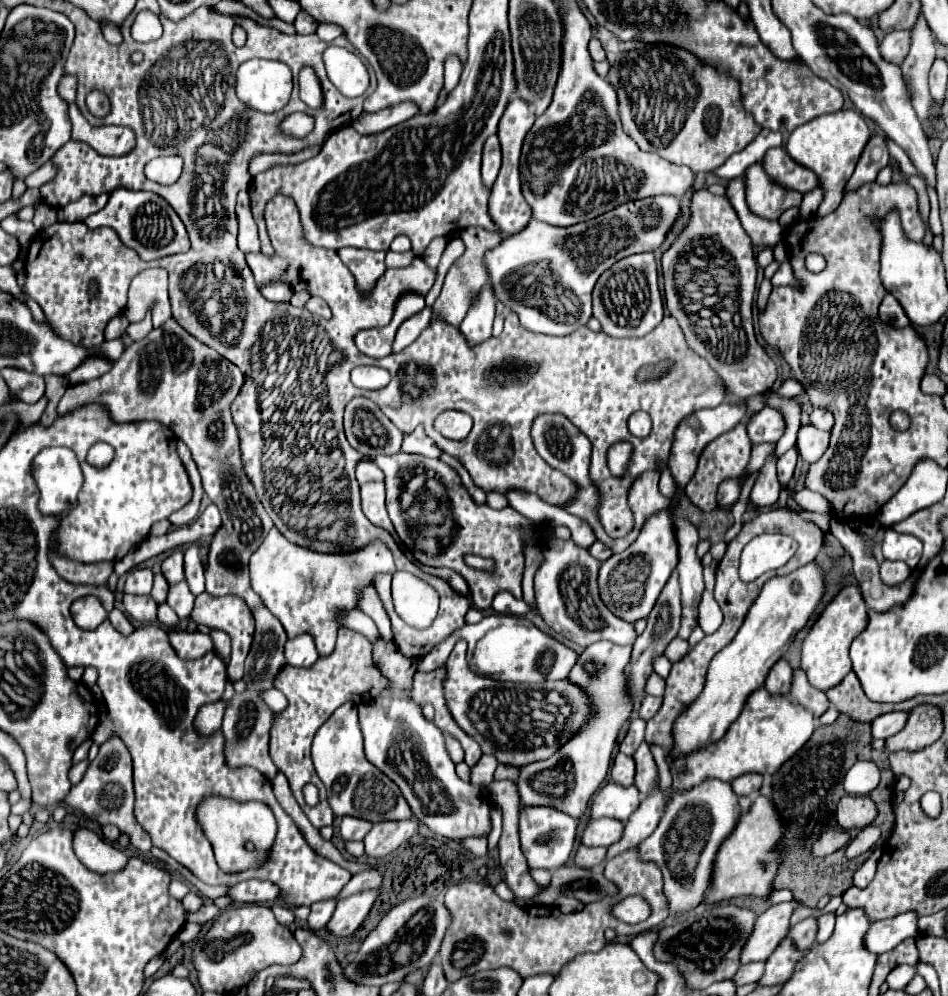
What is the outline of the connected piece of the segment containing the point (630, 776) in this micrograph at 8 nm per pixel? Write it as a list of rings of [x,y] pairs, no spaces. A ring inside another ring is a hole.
[[[618,752],[614,758],[614,766],[612,766],[610,776],[614,782],[618,782],[622,786],[634,784],[634,758]]]

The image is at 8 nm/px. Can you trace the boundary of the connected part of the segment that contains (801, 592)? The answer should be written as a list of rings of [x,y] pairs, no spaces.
[[[814,560],[786,576],[770,578],[752,608],[748,610],[742,628],[734,640],[720,650],[710,664],[706,686],[698,700],[682,712],[674,724],[674,752],[670,758],[684,756],[686,752],[716,742],[724,736],[726,728],[742,712],[748,696],[762,688],[770,668],[786,654],[796,634],[808,624],[818,604],[826,594],[826,572]]]

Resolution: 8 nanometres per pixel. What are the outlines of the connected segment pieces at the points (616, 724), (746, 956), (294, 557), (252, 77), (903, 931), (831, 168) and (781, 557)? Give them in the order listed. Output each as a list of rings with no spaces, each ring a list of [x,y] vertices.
[[[596,642],[588,646],[570,672],[570,680],[582,686],[594,702],[592,722],[564,744],[552,758],[528,764],[520,770],[518,794],[524,806],[548,806],[580,820],[588,808],[590,796],[604,784],[610,770],[610,756],[622,724],[630,718],[630,698],[626,692],[624,668],[630,662],[632,646]]]
[[[790,900],[790,902],[774,904],[764,914],[760,914],[756,920],[754,932],[742,950],[740,962],[746,964],[754,960],[766,960],[770,952],[774,952],[774,948],[788,936],[790,918],[794,910],[800,906],[802,906],[800,902]]]
[[[272,528],[268,532],[266,540],[262,542],[262,546],[250,556],[250,584],[252,584],[252,590],[262,598],[264,606],[284,624],[284,630],[288,632],[288,638],[294,638],[294,636],[304,634],[304,632],[312,634],[320,656],[326,656],[334,650],[336,632],[340,628],[340,624],[336,624],[334,610],[338,610],[338,608],[352,610],[356,606],[356,590],[360,586],[370,584],[372,578],[378,572],[394,572],[394,570],[396,570],[396,566],[394,566],[394,560],[392,560],[392,552],[380,540],[372,540],[360,552],[334,556],[334,554],[318,554],[318,552],[312,552],[312,550],[302,548],[298,544],[292,544],[290,540],[284,538],[284,534],[278,528]]]
[[[248,60],[238,68],[238,98],[260,112],[282,110],[292,92],[292,72],[276,60]]]
[[[904,912],[900,916],[878,920],[872,924],[872,928],[866,934],[866,948],[872,952],[890,952],[896,948],[896,944],[904,942],[906,938],[916,938],[918,932],[918,914],[916,912]]]
[[[838,110],[826,116],[818,116],[808,124],[798,126],[786,140],[788,154],[802,166],[814,170],[820,178],[820,188],[824,190],[824,200],[818,208],[818,216],[828,216],[842,202],[842,188],[852,176],[868,140],[870,128],[866,120],[854,110]]]
[[[762,534],[753,538],[740,558],[740,578],[744,582],[756,580],[768,570],[784,566],[797,551],[797,543],[781,534]]]

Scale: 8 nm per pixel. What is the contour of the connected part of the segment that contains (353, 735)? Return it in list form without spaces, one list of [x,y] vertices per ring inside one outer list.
[[[352,702],[342,704],[320,726],[312,742],[312,760],[318,778],[328,790],[328,804],[336,816],[356,816],[374,824],[384,820],[412,818],[400,790],[396,796],[396,784],[366,760],[362,750],[362,732],[358,726],[358,710]]]

